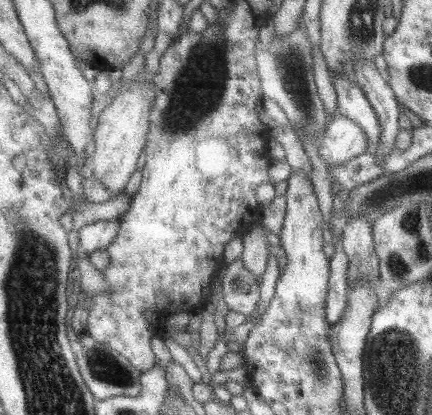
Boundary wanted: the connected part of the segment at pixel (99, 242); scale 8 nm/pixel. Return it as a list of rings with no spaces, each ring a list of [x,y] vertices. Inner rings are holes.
[[[121,219],[85,225],[79,230],[80,251],[84,251],[90,257],[101,248],[107,249],[116,241],[120,226]]]

